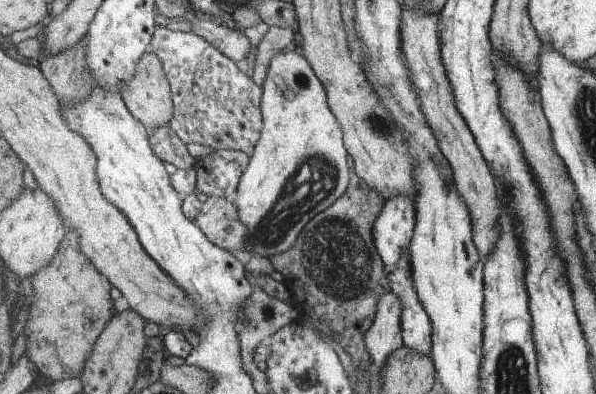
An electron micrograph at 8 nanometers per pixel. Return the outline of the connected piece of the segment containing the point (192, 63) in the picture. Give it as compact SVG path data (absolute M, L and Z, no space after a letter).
M160 24L149 51L155 52L164 63L175 106L170 125L185 143L209 145L214 150L245 148L254 154L262 136L259 129L265 127L263 85L257 85L241 72L234 59L195 32L173 31Z

